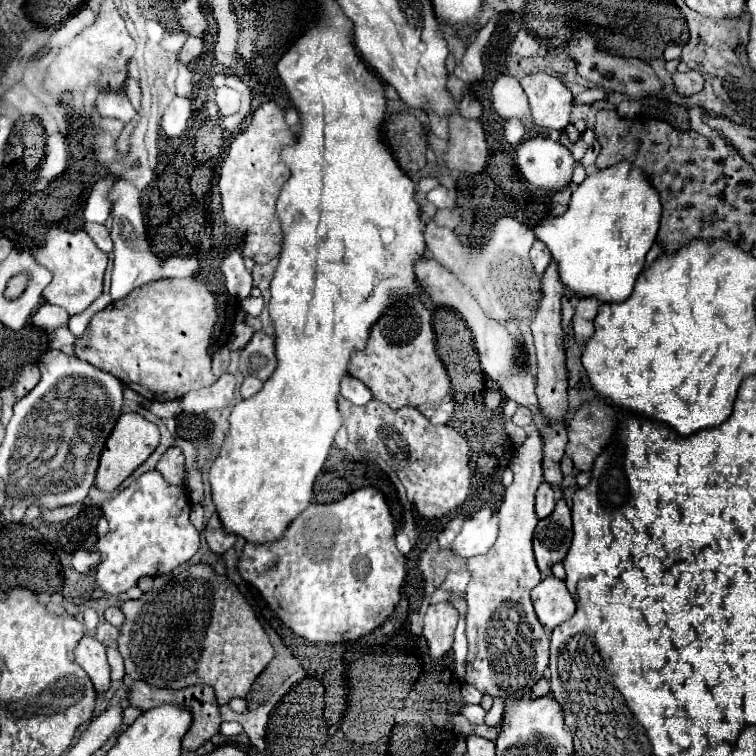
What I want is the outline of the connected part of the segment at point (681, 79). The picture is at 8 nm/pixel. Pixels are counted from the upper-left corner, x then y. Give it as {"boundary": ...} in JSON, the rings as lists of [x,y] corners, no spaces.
{"boundary":[[[688,70],[688,72],[674,72],[674,86],[678,88],[680,94],[684,96],[690,96],[690,94],[696,94],[702,90],[704,86],[704,78],[700,72],[696,70]]]}

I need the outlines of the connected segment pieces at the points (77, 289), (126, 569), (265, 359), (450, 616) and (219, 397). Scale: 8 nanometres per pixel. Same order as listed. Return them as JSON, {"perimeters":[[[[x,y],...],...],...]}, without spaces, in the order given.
{"perimeters":[[[[50,228],[46,234],[46,240],[44,240],[44,246],[34,250],[32,258],[40,266],[44,266],[52,272],[52,282],[42,292],[44,302],[62,306],[70,316],[84,312],[102,294],[108,254],[102,252],[92,242],[92,238],[86,234],[86,230],[70,232],[70,230],[62,230],[62,228]]],[[[158,470],[144,472],[116,498],[102,504],[102,512],[108,518],[110,532],[96,542],[100,564],[94,566],[96,584],[104,594],[124,594],[138,584],[142,576],[168,574],[180,564],[188,562],[200,544],[200,534],[190,522],[190,498],[188,480],[180,486],[172,486]]],[[[256,330],[252,340],[246,344],[246,348],[240,352],[240,364],[238,370],[244,378],[254,376],[258,380],[268,380],[270,374],[276,368],[276,356],[274,356],[274,338],[264,334],[262,330]]],[[[432,604],[424,616],[424,640],[432,660],[442,658],[452,648],[458,610],[452,604]]],[[[222,374],[218,378],[218,382],[214,382],[212,386],[196,390],[196,392],[188,392],[186,396],[182,396],[178,400],[180,408],[182,408],[182,412],[196,412],[196,414],[226,408],[230,404],[230,400],[232,400],[234,386],[236,386],[234,375]]]]}

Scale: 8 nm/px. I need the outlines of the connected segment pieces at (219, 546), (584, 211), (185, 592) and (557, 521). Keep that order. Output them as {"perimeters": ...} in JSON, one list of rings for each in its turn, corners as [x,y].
{"perimeters":[[[[214,512],[210,516],[210,520],[206,522],[206,528],[204,528],[204,536],[206,536],[206,542],[210,546],[212,552],[216,554],[224,554],[228,548],[232,548],[232,544],[236,542],[236,534],[232,532],[226,532],[226,528],[222,526],[218,514]]],[[[632,164],[596,170],[574,190],[568,210],[536,226],[540,238],[558,264],[562,284],[574,298],[596,298],[602,304],[624,302],[642,272],[644,258],[656,240],[660,224],[660,198]]],[[[208,564],[188,566],[188,570],[174,574],[170,580],[158,578],[152,590],[138,600],[126,600],[120,610],[126,622],[120,628],[118,650],[124,658],[126,676],[148,682],[134,682],[130,686],[130,704],[136,704],[142,712],[168,702],[188,704],[194,722],[182,740],[184,750],[196,750],[218,734],[222,724],[220,706],[232,698],[244,698],[256,676],[274,658],[268,634],[248,600],[232,580],[216,574]]],[[[564,498],[556,500],[556,508],[550,516],[538,520],[534,530],[534,556],[540,572],[546,576],[550,568],[562,562],[568,554],[572,540],[572,514]]]]}

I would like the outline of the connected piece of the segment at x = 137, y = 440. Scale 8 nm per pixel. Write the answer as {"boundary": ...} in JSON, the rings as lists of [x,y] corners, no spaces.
{"boundary":[[[122,414],[106,444],[104,444],[104,450],[100,454],[100,462],[98,462],[98,470],[96,470],[96,480],[94,480],[94,486],[102,492],[114,492],[154,450],[160,442],[160,432],[158,426],[146,418],[142,418],[140,414]]]}

